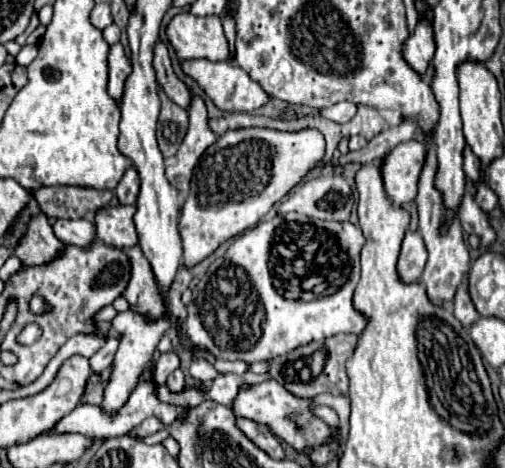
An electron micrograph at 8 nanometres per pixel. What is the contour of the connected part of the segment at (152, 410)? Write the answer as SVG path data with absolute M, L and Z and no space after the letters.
M151 378L151 380L147 380L145 384L139 384L137 388L135 388L135 392L131 394L131 398L129 398L129 402L117 412L117 414L105 414L99 406L93 406L93 404L85 404L85 406L77 406L71 414L67 414L57 426L55 426L55 430L53 432L79 432L79 434L85 434L85 436L97 436L97 438L101 438L101 440L107 440L107 438L115 438L115 436L123 436L123 434L127 434L133 426L137 426L137 424L141 424L145 418L149 418L149 416L157 416L165 426L169 426L169 424L173 424L175 420L179 420L179 418L183 418L187 412L185 410L181 410L179 406L171 406L171 404L163 404L157 396L155 396L155 380Z

